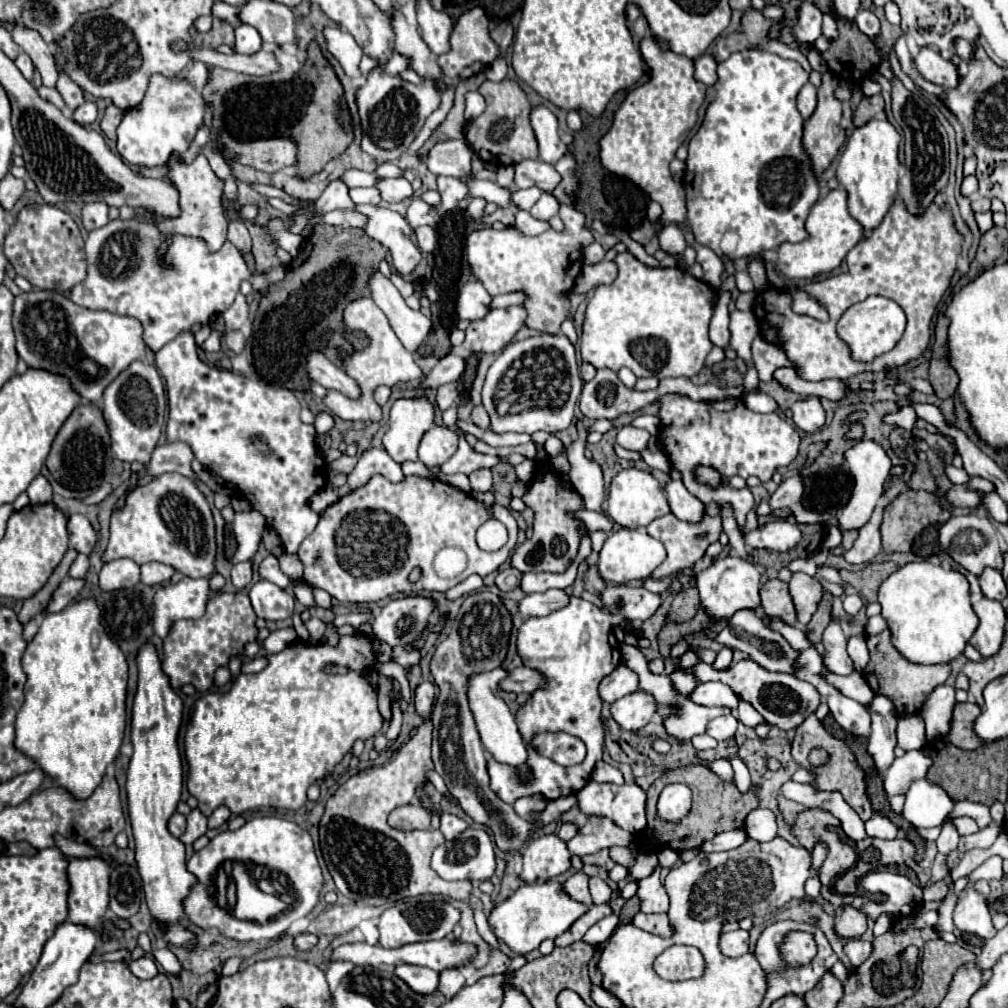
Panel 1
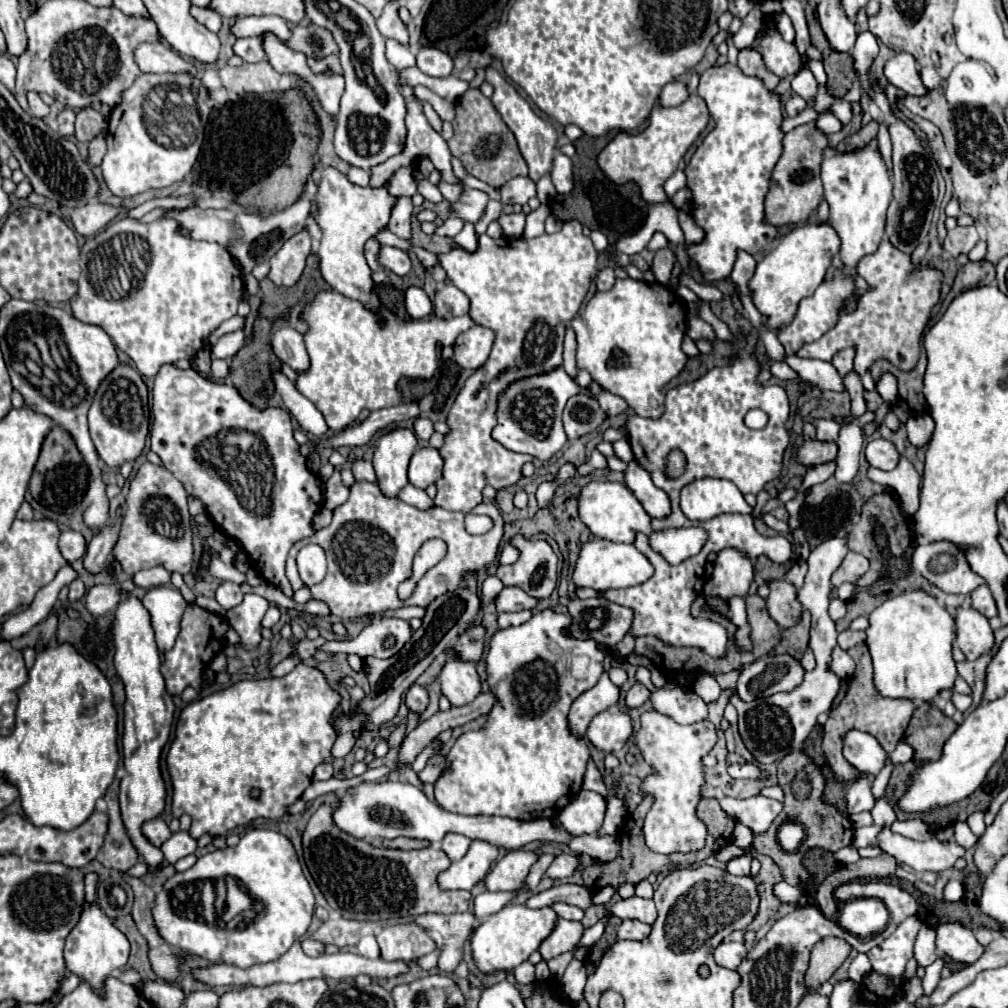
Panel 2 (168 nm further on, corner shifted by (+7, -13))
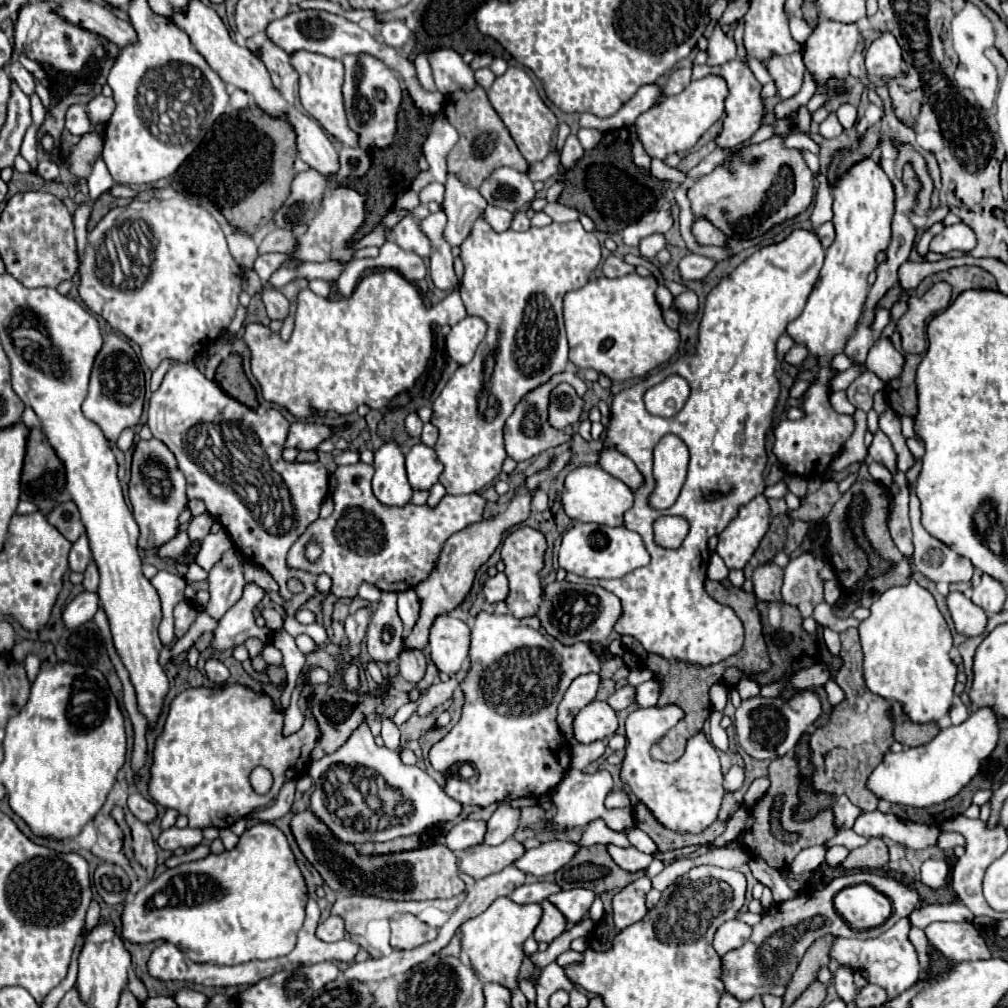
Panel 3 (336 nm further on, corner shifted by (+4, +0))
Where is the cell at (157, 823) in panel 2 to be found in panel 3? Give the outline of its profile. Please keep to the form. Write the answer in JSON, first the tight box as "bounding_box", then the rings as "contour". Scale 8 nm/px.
{"bounding_box":[127,791,157,823],"contour":[[[131,791],[129,799],[127,799],[127,805],[129,805],[129,811],[143,823],[149,823],[155,819],[157,811],[155,811],[155,805],[147,799],[143,799],[137,791]]]}

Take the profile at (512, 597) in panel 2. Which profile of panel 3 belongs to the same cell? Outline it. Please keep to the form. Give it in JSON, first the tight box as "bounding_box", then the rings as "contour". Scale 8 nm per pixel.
{"bounding_box":[483,573,509,603],"contour":[[[497,573],[495,577],[489,577],[483,585],[483,597],[487,603],[499,603],[505,601],[509,593],[509,583],[505,573]]]}

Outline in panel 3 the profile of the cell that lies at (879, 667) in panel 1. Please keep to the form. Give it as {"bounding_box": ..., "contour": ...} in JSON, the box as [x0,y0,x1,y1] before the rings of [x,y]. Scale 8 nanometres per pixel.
{"bounding_box":[809,629,893,813],"contour":[[[847,629],[841,633],[841,653],[843,659],[841,669],[837,671],[835,679],[845,691],[845,701],[833,709],[831,721],[825,727],[815,729],[809,737],[811,747],[811,763],[813,763],[813,777],[811,785],[817,793],[827,793],[833,797],[847,795],[851,803],[855,803],[863,813],[877,809],[877,799],[871,791],[867,791],[867,769],[871,771],[881,763],[885,751],[893,743],[893,721],[889,719],[889,703],[873,695],[863,681],[861,663],[863,653],[859,645],[859,633],[855,629]]]}

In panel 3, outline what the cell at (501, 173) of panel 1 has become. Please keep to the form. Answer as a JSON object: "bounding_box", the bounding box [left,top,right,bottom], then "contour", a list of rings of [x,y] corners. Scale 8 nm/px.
{"bounding_box":[483,205,513,231],"contour":[[[489,205],[489,207],[483,211],[483,219],[491,225],[493,231],[507,231],[507,229],[511,227],[511,223],[513,223],[513,213],[509,213],[507,209]]]}

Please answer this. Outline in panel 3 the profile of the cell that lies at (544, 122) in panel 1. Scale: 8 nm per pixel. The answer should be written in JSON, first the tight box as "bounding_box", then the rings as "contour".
{"bounding_box":[487,67,557,163],"contour":[[[509,67],[505,75],[493,81],[493,85],[487,91],[487,97],[497,115],[501,117],[501,121],[505,123],[507,131],[511,133],[513,141],[517,143],[521,155],[527,159],[527,163],[545,159],[551,147],[551,135],[557,129],[557,117],[539,97],[533,79],[521,67]]]}

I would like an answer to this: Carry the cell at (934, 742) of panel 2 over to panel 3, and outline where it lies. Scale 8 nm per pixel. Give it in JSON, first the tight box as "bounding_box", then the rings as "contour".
{"bounding_box":[891,701,937,747],"contour":[[[891,701],[891,719],[893,719],[893,739],[899,741],[905,747],[919,747],[929,743],[937,735],[937,725],[935,723],[925,723],[917,725],[909,721],[909,717],[903,713],[901,705],[897,701]]]}

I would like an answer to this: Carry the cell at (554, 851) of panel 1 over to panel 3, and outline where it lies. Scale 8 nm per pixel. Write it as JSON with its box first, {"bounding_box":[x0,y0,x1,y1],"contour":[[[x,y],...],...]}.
{"bounding_box":[459,837,523,879],"contour":[[[513,837],[495,847],[479,843],[467,849],[463,857],[459,857],[459,869],[473,879],[483,879],[491,873],[501,871],[507,865],[513,865],[513,861],[517,861],[523,853],[523,845],[517,843]]]}

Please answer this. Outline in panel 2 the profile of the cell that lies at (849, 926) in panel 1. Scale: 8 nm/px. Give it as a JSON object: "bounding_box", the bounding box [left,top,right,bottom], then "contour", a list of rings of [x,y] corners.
{"bounding_box":[806,936,852,988],"contour":[[[828,936],[822,942],[818,942],[812,948],[810,968],[806,972],[806,986],[818,988],[820,984],[824,984],[834,974],[834,970],[848,958],[850,950],[852,946],[836,936]]]}

